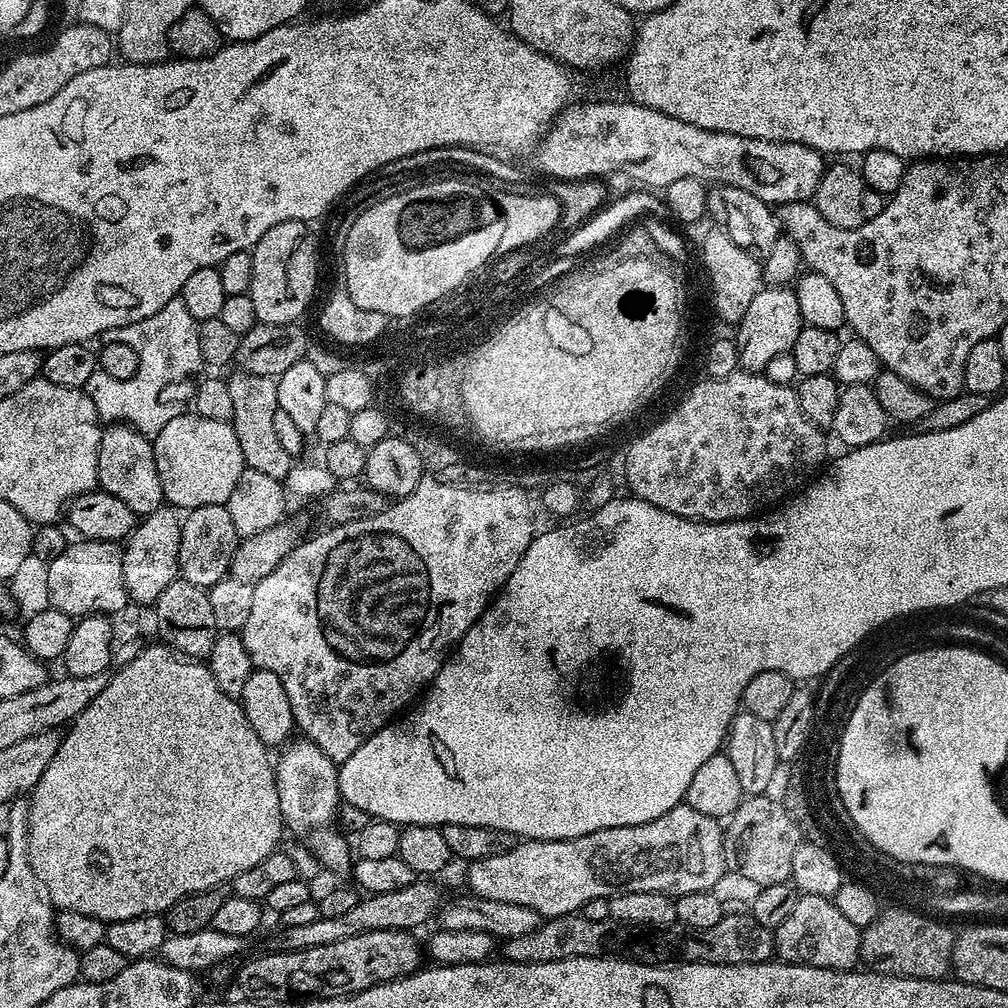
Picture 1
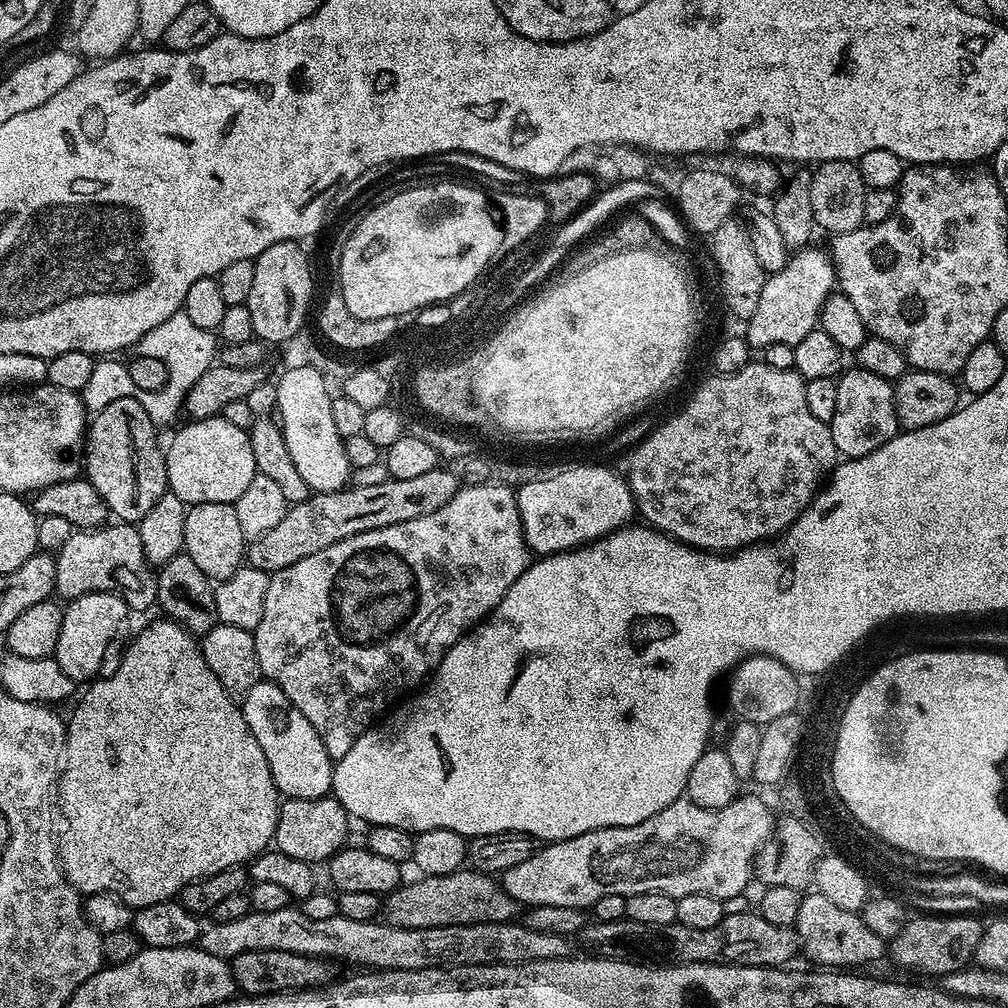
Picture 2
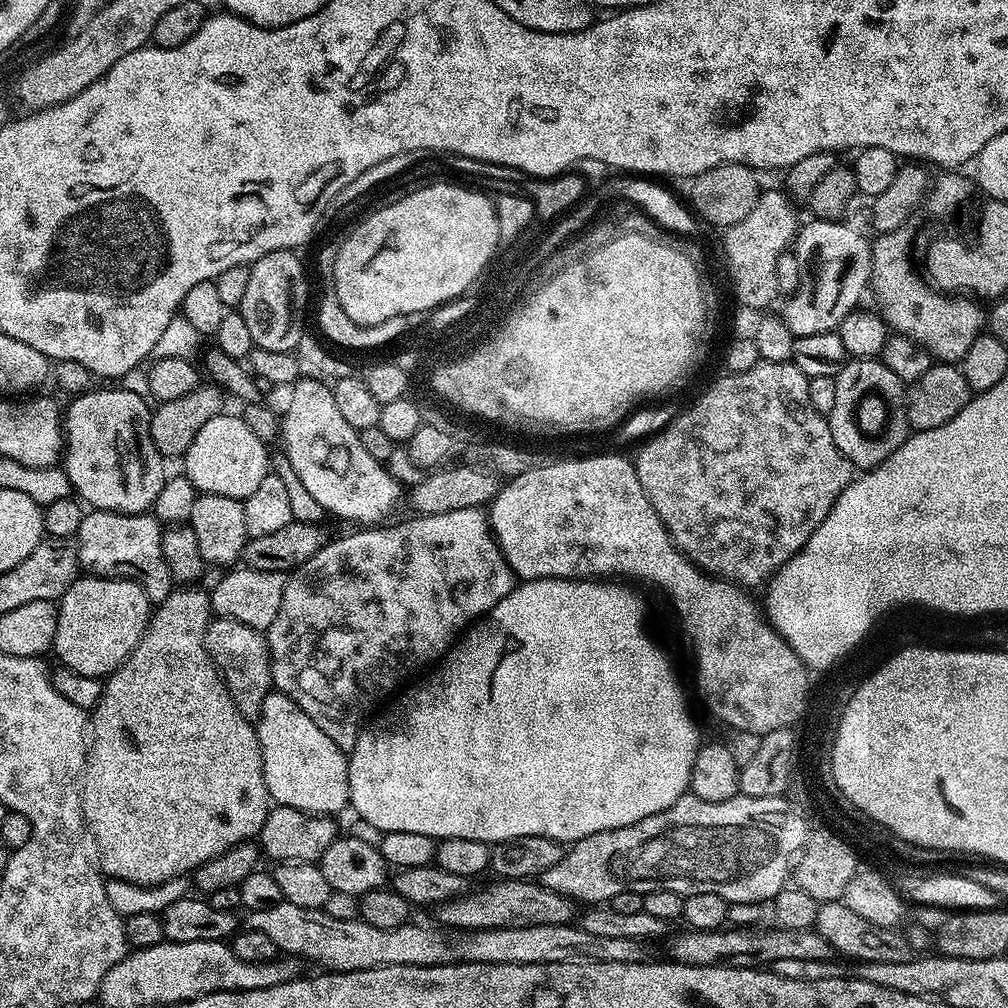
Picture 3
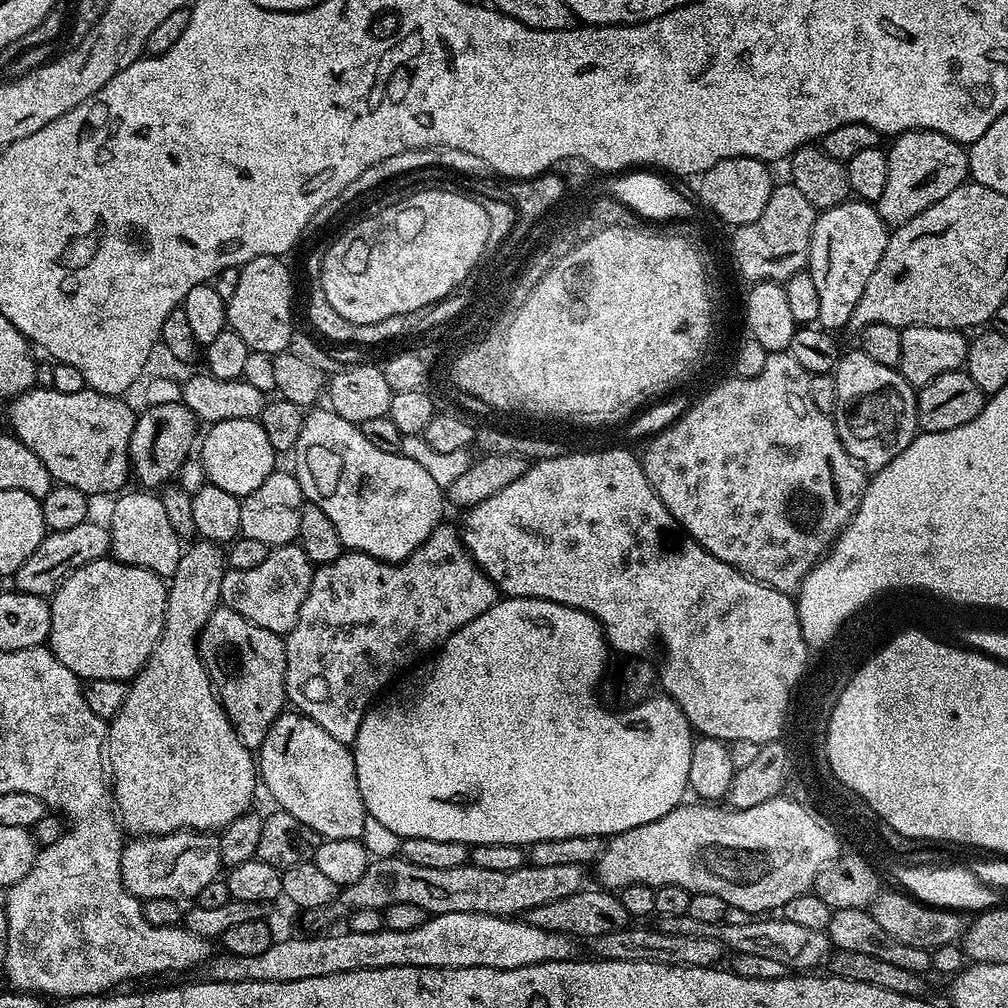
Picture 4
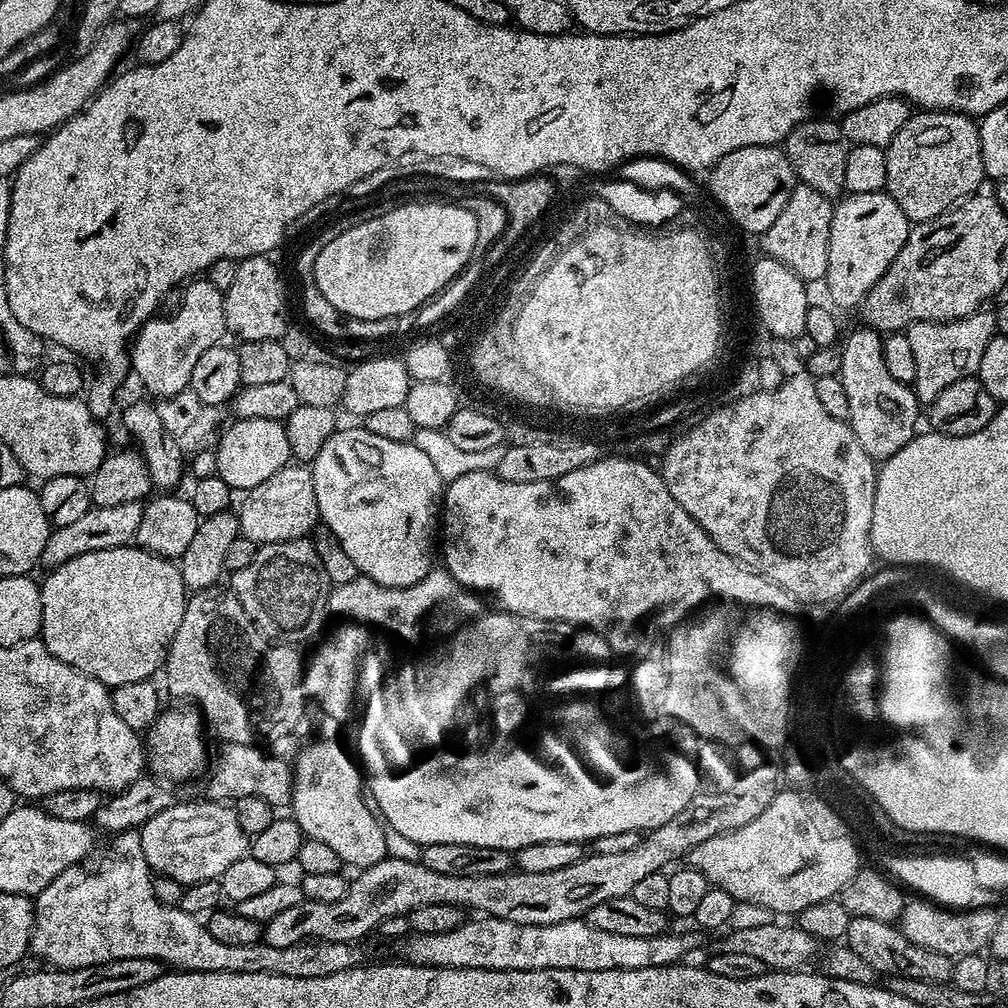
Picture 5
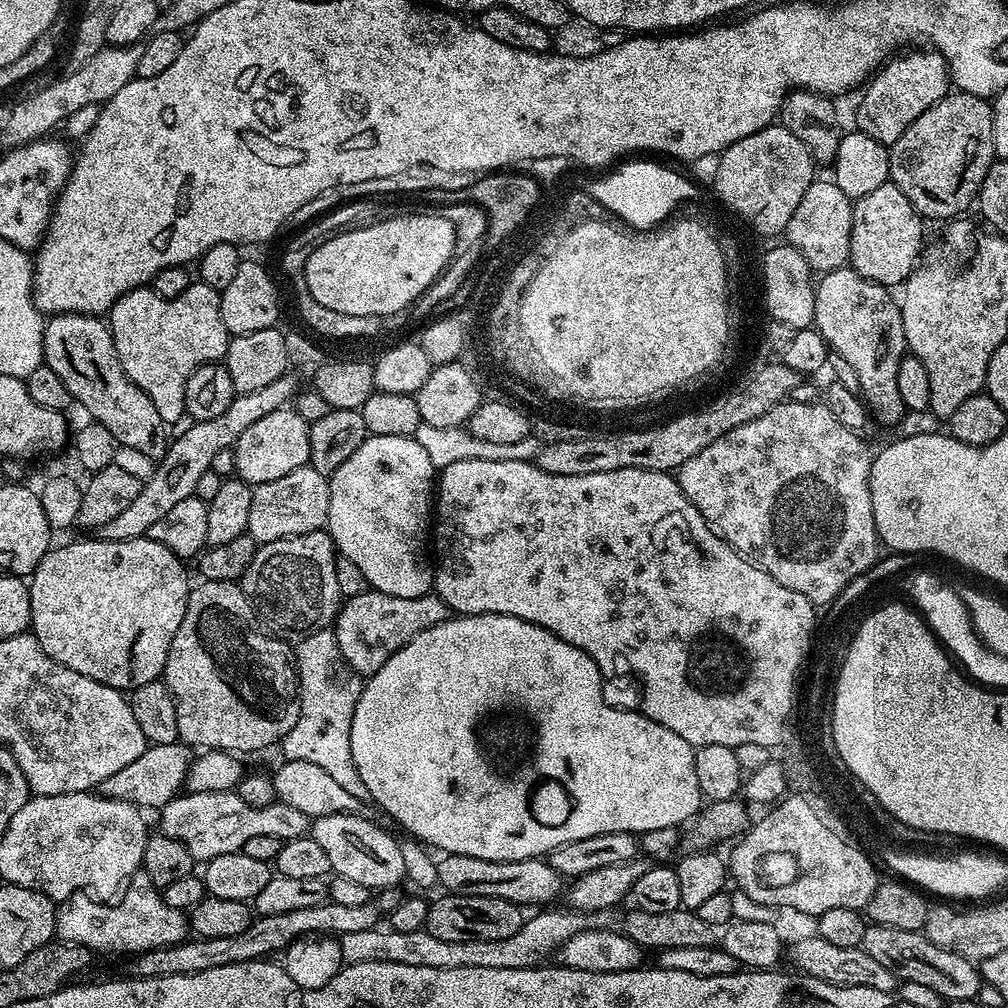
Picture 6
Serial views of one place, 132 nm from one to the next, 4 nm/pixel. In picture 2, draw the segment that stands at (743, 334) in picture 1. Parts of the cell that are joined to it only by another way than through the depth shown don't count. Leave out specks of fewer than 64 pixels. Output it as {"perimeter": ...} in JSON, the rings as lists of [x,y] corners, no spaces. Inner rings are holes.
{"perimeter":[[[817,246],[799,249],[789,255],[788,264],[781,272],[773,272],[765,279],[758,307],[750,318],[746,339],[748,347],[763,350],[775,344],[796,345],[806,334],[817,331],[820,311],[828,296],[833,295],[836,283],[836,268],[829,253]]]}

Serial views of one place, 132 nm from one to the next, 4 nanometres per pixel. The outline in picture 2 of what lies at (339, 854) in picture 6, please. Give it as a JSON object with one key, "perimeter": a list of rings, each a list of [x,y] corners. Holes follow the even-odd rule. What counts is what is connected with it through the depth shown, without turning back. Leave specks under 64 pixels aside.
{"perimeter":[[[263,678],[257,680],[256,684],[250,686],[250,690],[244,693],[242,707],[246,726],[250,726],[250,734],[254,734],[254,738],[258,738],[258,746],[262,746],[262,754],[266,754],[270,774],[276,783],[276,791],[280,793],[281,797],[317,800],[332,792],[334,762],[330,758],[322,738],[318,738],[318,730],[314,730],[314,726],[310,726],[306,714],[302,714],[302,710],[298,710],[298,706],[294,706],[294,702],[290,702],[290,698],[286,698],[286,694],[277,684]]]}

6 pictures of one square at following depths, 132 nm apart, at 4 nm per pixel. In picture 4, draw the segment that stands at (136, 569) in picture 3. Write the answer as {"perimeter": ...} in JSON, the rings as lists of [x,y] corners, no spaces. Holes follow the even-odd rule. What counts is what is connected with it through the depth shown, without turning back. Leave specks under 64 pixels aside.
{"perimeter":[[[125,491],[115,497],[117,500],[112,508],[112,524],[110,523],[111,555],[124,564],[145,568],[154,574],[170,578],[174,570],[178,570],[182,551],[180,535],[174,530],[174,526],[170,526],[170,518],[155,491],[135,491]]]}

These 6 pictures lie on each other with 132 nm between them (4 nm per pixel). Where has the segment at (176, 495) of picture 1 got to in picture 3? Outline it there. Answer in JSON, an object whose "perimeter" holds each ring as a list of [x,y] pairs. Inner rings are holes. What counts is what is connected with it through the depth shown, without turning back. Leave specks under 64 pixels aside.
{"perimeter":[[[221,414],[210,418],[210,422],[206,422],[202,430],[198,430],[194,442],[190,442],[190,446],[183,454],[182,474],[195,486],[197,493],[222,494],[243,502],[250,494],[254,494],[254,490],[258,490],[262,478],[270,475],[270,448],[250,431],[250,426],[246,426],[246,422],[239,415],[228,415]]]}

